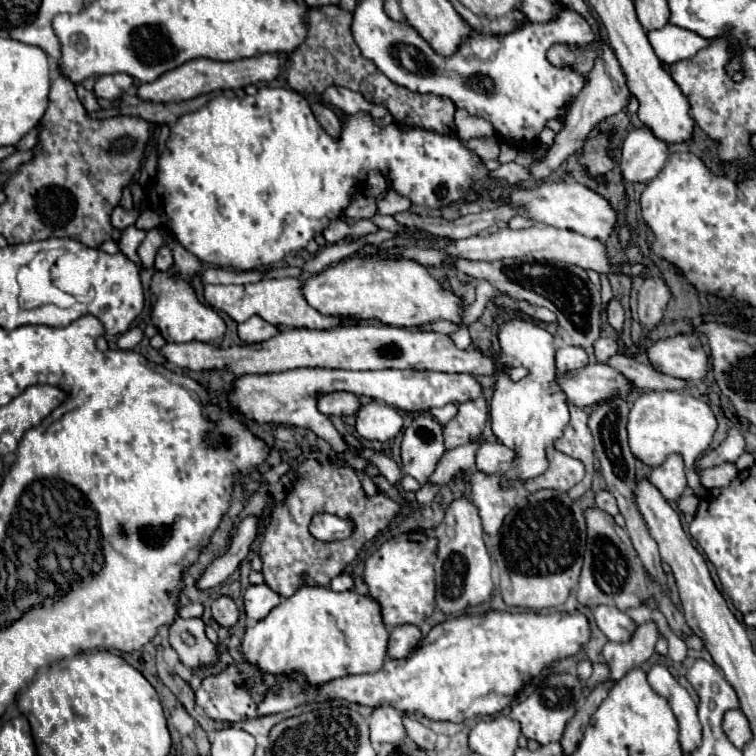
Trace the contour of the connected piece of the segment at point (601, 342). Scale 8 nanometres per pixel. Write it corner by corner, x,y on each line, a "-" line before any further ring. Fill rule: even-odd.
600,337
598,341
594,341
594,363
606,363
616,351
618,351
618,341
616,339
608,339
608,337

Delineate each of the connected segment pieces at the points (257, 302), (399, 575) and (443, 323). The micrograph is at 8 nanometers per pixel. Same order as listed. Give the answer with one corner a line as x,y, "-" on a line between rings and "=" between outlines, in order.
294,277
286,279
268,279
248,285
204,285
204,299
216,309
230,315
236,323
250,319
252,315
260,315
264,321
276,327
304,327
304,329
332,329
342,323
338,317
320,315
314,307
306,303
302,297
302,283
=
400,533
396,537
390,539
390,543
384,543
378,551
374,551
366,563
364,563
364,581
368,585
370,597
374,597
374,601
378,601
380,609
382,609
382,619
386,623
386,627
398,627
398,625
418,625
422,623
426,617
432,615
434,611
434,563
436,563
436,555
438,555
438,541
436,537
428,537
428,535
420,535
420,541
412,541
406,533
=
438,319
438,321
432,321
432,323
420,325
420,329
424,329
424,331
436,331
436,333
450,335
450,333
458,331
458,325
456,325
456,323
452,323
452,321
446,321
446,319

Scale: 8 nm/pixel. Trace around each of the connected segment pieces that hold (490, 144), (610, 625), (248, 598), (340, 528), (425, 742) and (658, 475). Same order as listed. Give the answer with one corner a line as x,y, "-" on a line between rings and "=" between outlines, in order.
482,137
482,139
470,139
470,141
462,141
470,151
474,151
480,159
498,159
500,153
500,145
496,137
=
598,605
592,609
598,629
610,639
610,641
628,641
636,629
636,623
620,609
=
250,585
244,593
244,611
252,621
264,619
278,603
280,595
266,585
=
330,513
314,515
310,521
310,533
318,541
338,541
350,537
354,531
354,523
350,519
340,519
=
404,717
404,727
406,727
406,735
420,747
420,749
434,749
434,743
436,743
436,733
428,727
424,727
422,723
418,723
416,719
410,719
410,717
=
678,453
670,455
660,467
652,469
648,479
662,493
664,499
676,501
686,489
686,469
684,469
682,455

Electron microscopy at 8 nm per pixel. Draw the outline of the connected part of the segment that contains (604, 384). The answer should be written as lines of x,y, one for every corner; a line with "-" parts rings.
590,363
570,373
556,373
556,377
568,405
576,407
592,407
614,395
624,397
632,389
632,383
608,365

